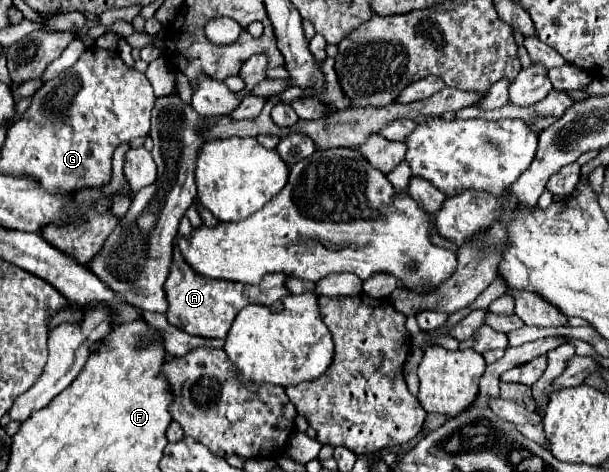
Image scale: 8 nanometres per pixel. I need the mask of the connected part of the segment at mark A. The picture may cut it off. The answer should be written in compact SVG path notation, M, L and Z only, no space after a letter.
M173 249L173 263L169 277L165 281L165 295L167 295L167 321L191 335L199 337L219 337L225 339L235 315L251 305L265 305L265 307L281 307L281 299L289 295L289 289L285 287L285 275L283 273L269 273L263 277L263 283L257 285L245 285L245 283L233 283L233 281L211 281L205 277L199 277L191 267L185 263L179 249Z

